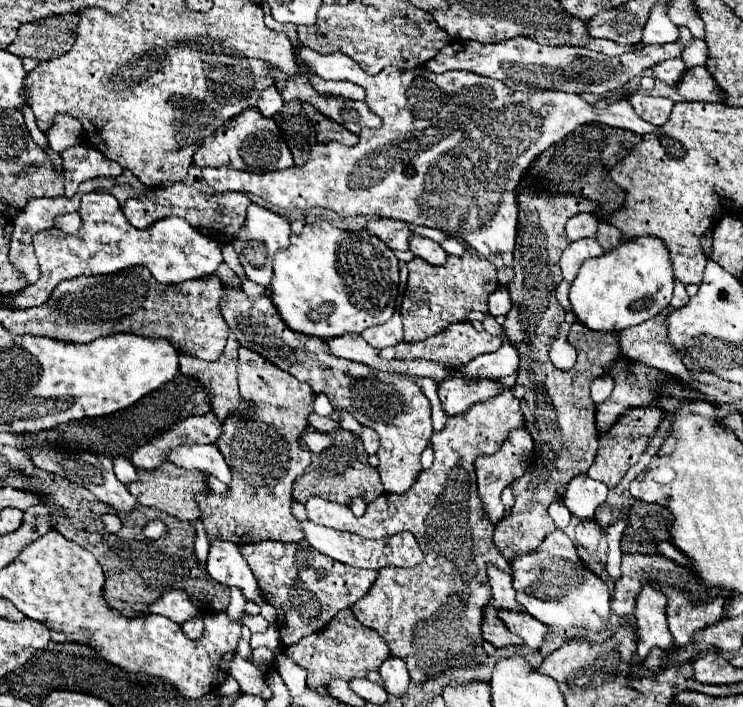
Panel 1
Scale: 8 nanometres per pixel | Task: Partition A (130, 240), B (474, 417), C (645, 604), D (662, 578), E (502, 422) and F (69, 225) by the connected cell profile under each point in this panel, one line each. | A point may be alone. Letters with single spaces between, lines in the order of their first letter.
A
B E
C
D
F

